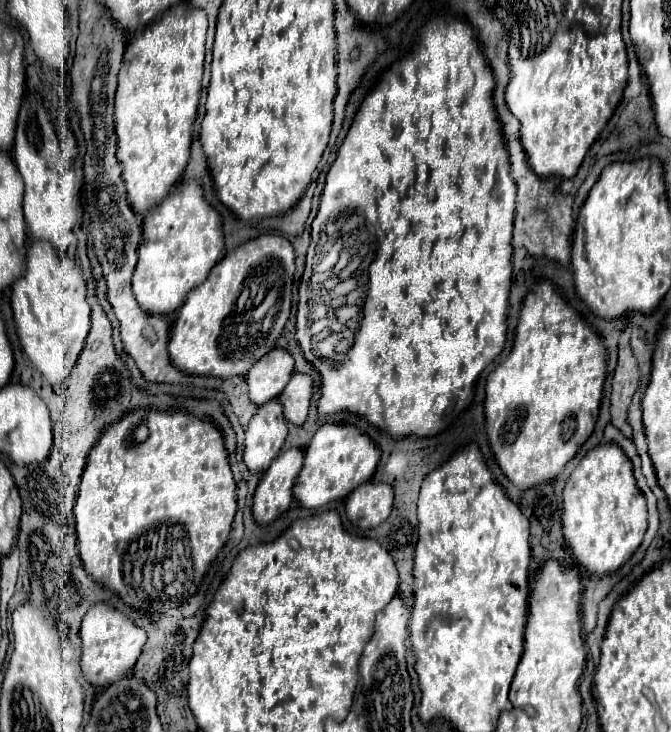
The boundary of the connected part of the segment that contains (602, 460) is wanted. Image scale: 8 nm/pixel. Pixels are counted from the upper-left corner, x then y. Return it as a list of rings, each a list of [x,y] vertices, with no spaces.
[[[599,444],[589,450],[569,476],[563,490],[563,536],[589,574],[619,570],[643,542],[647,530],[647,506],[637,488],[633,466],[619,444]]]

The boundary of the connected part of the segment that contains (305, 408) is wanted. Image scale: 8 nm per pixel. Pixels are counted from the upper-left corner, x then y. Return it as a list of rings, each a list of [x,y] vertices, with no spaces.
[[[295,372],[291,376],[291,382],[279,396],[279,400],[283,402],[285,418],[293,424],[303,424],[307,420],[311,400],[315,394],[317,394],[317,384],[315,384],[313,376]]]

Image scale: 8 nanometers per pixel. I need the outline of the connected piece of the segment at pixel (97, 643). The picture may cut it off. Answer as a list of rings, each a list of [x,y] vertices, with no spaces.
[[[93,604],[87,614],[83,616],[81,622],[81,640],[83,640],[83,656],[81,656],[81,666],[83,666],[83,676],[87,682],[93,686],[103,688],[105,684],[117,682],[133,672],[133,666],[137,658],[141,656],[141,648],[147,642],[147,632],[139,628],[133,620],[129,620],[125,614],[115,610],[109,604]]]

